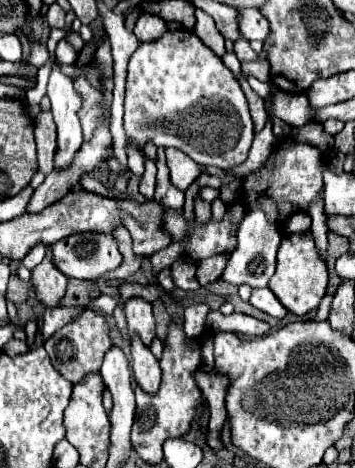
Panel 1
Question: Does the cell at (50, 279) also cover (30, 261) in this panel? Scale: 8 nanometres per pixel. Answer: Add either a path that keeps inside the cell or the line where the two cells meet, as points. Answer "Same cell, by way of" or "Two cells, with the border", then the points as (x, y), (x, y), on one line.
Two cells, with the border (31, 270), (37, 267), (37, 265), (40, 265), (41, 261), (44, 261), (44, 258), (48, 254), (49, 247)

